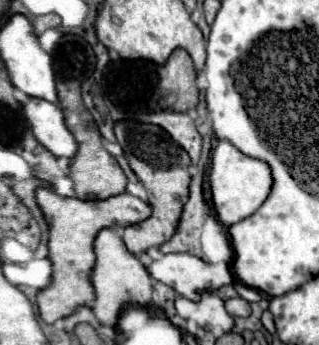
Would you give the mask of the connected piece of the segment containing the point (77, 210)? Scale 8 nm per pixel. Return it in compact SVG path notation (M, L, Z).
M38 188L36 190L38 206L44 212L44 218L50 226L50 262L54 268L52 282L48 288L40 290L38 294L38 310L46 324L52 324L60 318L66 318L74 314L80 306L94 302L96 292L90 282L92 268L96 264L94 254L94 240L102 228L116 228L120 222L140 224L152 216L152 210L146 202L142 202L136 196L130 196L128 192L122 196L114 196L110 200L94 200L94 202L82 202L78 198L60 198L56 192Z

